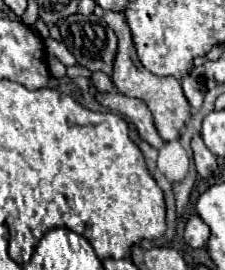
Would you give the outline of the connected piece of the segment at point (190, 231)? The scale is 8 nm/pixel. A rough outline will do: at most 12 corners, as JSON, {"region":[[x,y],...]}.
{"region":[[199,216],[185,224],[185,242],[203,248],[209,240],[209,226]]}

